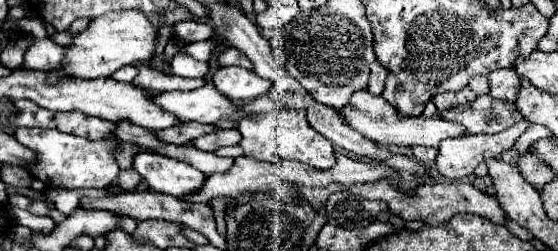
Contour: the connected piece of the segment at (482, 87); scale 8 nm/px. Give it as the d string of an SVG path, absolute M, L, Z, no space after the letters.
M481 75L474 77L469 82L469 85L467 85L465 89L463 89L463 91L465 91L465 95L469 93L471 97L473 97L473 93L475 93L475 97L479 97L479 95L488 94L490 88L489 88L487 76Z

